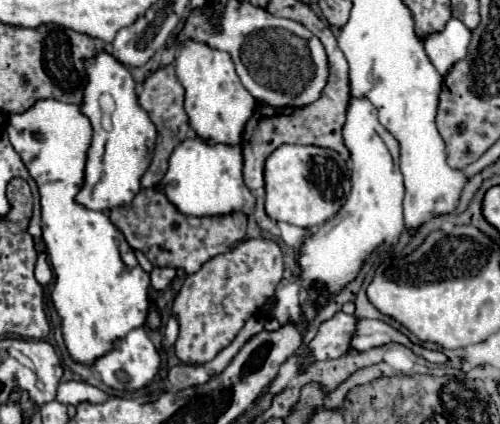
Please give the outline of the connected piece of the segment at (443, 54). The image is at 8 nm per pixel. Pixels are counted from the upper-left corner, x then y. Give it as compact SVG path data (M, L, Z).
M451 18L443 32L431 34L423 40L425 52L441 76L445 76L459 60L467 56L469 38L471 32L465 28L465 24L457 18Z

